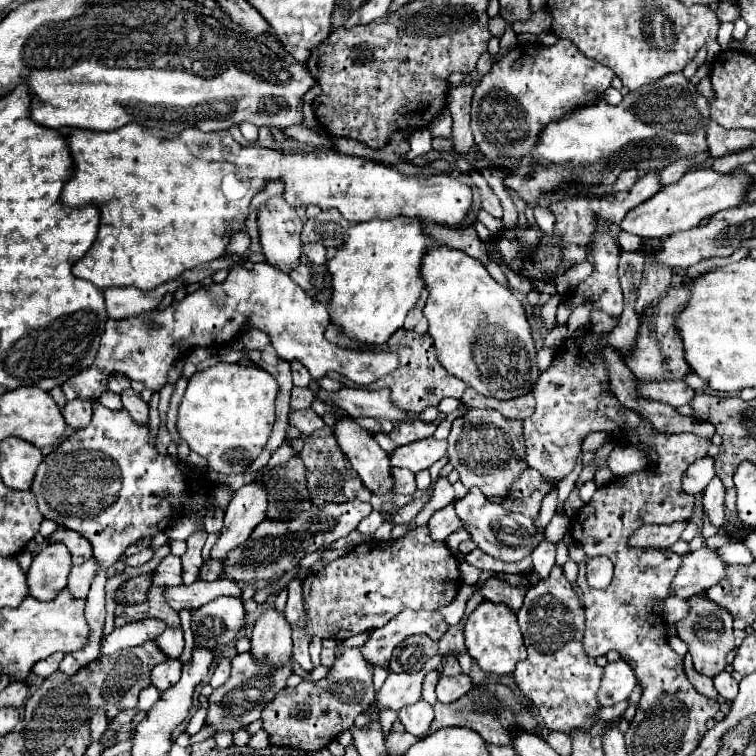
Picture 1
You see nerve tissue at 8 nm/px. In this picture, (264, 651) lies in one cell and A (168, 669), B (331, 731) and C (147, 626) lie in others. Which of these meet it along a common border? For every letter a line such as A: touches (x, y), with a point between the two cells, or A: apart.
A: apart
B: apart
C: apart

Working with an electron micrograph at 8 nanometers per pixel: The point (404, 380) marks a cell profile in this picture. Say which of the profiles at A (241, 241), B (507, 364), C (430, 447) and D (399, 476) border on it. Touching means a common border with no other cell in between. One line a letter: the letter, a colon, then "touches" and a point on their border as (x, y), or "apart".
A: apart
B: touches (442, 365)
C: apart
D: apart

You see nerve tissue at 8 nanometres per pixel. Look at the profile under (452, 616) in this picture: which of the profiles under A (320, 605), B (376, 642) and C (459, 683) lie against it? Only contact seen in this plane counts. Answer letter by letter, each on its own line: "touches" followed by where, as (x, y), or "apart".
A: touches (453, 600)
B: touches (442, 617)
C: apart

